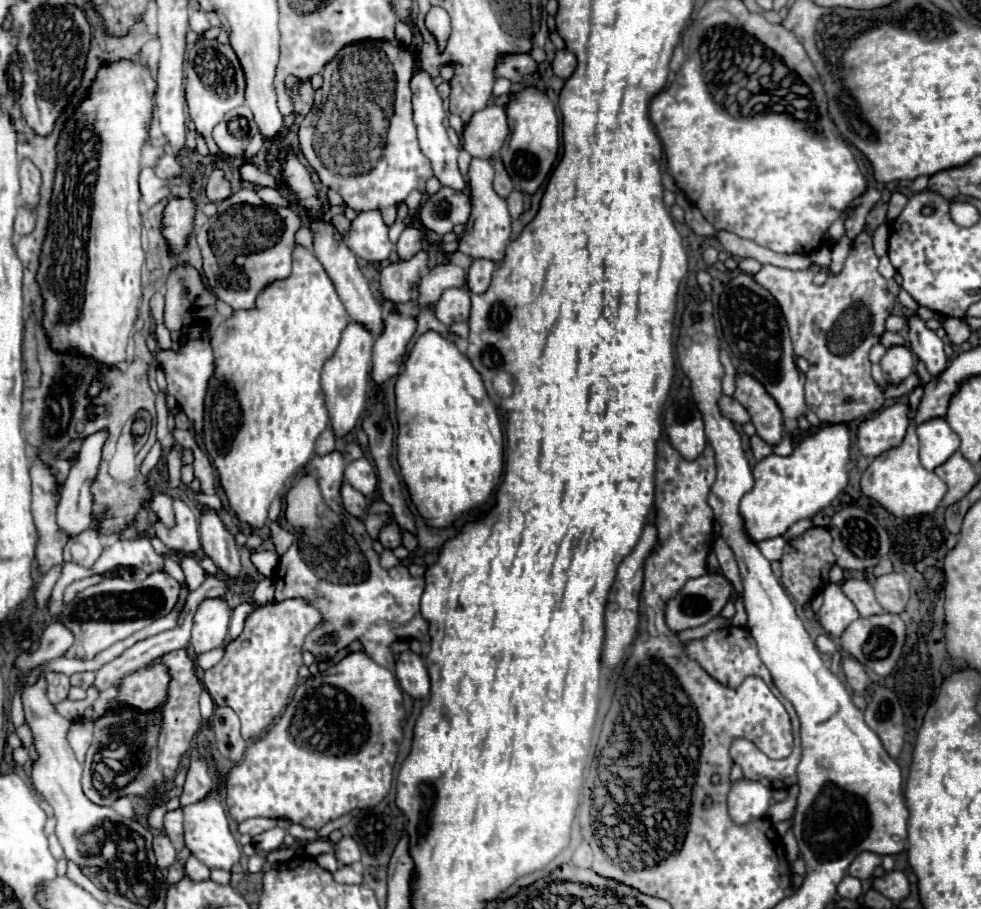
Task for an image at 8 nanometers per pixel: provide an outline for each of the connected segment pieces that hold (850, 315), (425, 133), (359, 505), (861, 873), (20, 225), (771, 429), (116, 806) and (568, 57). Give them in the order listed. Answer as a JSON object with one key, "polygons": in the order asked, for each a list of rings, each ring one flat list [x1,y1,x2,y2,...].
{"polygons":[[[861,232,853,242,843,270,829,278,825,286,813,284,819,266,793,272,767,264,753,276,779,302,795,354,809,362,805,402,823,424,851,422,881,410,885,404,883,392,871,376,869,350,885,330,895,296,887,290,887,280,877,272,877,266,879,258,873,252,871,236]],[[415,72,413,80,411,80,411,90,413,90,413,120,417,126,417,136,419,136,419,144,421,150,425,152,425,156,431,160,433,166,433,176,447,188,467,188,467,182,463,180,463,176,459,174,457,168,457,154,459,150,451,144,449,136,447,136,447,128,443,124,445,120,445,110,441,106,441,98,431,82,431,76,425,72]],[[343,482,343,486,341,486,341,500,343,500,343,508,349,514,353,514,357,518,365,516,369,500,361,492,357,492,349,482]],[[861,852,849,866,849,874,859,878,859,880,869,880,873,876,875,866,881,864,881,856,873,854,873,852]],[[21,206,19,212,17,212,17,218,15,218,15,232,19,236,27,236,33,230,35,230,35,214,31,210,27,210,27,208]],[[737,372,735,378,735,394,733,398,741,402,751,414,751,422,757,428,757,434,767,444,777,444,783,436,783,416,777,408,777,402,759,380,753,380,747,372]],[[127,796,117,798,117,800,111,804,111,808,113,808,117,814,125,816,125,818,131,818,131,816,133,816,133,806,131,806,131,800,129,800]],[[561,50,555,54,555,60,551,66,553,66,555,76,567,80,577,68,577,56,573,56,573,52,569,52,569,50]]]}

